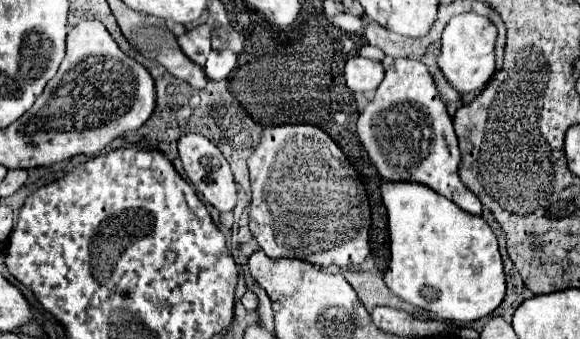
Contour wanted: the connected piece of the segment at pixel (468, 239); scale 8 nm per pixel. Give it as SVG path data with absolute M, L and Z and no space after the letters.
M381 179L381 195L383 205L387 207L389 249L391 249L389 267L385 271L385 285L401 301L433 311L443 319L451 319L453 323L471 323L475 319L487 317L501 305L505 295L505 275L501 255L497 249L495 233L483 221L483 217L461 211L459 207L455 207L451 199L441 197L437 191L433 191L423 183Z

